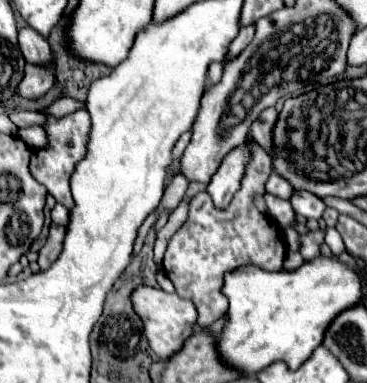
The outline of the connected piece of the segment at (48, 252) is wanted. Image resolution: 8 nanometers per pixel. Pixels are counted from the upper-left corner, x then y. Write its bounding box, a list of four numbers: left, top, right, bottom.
[38,226,66,272]

